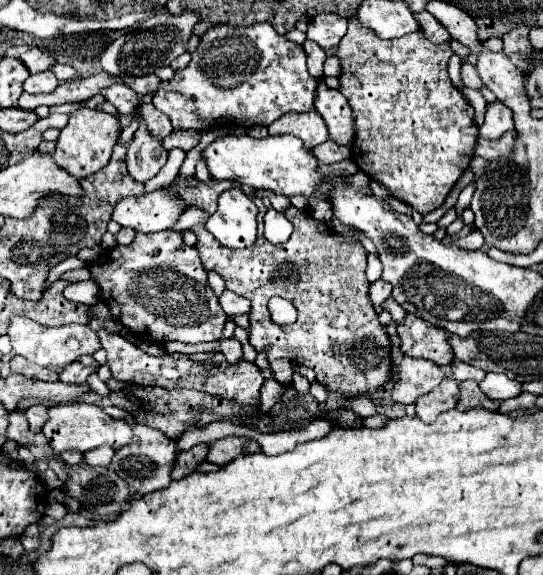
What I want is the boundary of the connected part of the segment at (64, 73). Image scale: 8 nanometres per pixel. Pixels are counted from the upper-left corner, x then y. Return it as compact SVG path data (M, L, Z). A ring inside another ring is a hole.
M55 64L53 72L59 78L59 82L67 82L67 80L75 80L77 78L77 70L73 66L67 66L67 64Z

